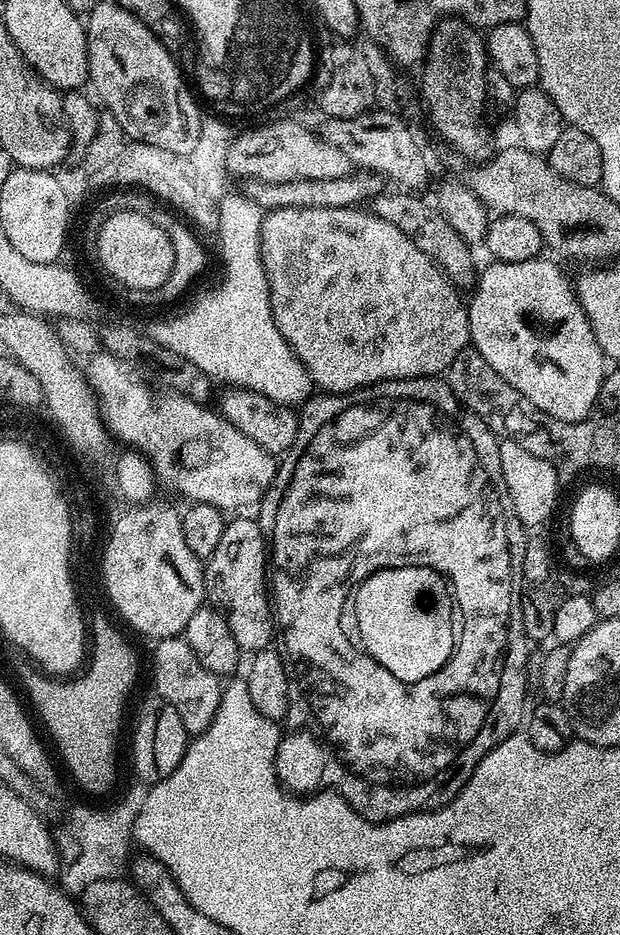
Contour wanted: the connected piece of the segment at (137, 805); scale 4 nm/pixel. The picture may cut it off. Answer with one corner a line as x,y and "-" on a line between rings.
143,787
132,788
113,808
80,808
69,818
68,836
72,839
73,846
76,847
76,857
73,858
72,865
69,868
67,865
59,873
59,887
63,888
69,894
79,894
86,890
86,886
90,886
90,882
114,880
123,873
120,872
123,868
125,871
126,865
130,860
130,855
128,856
128,840
130,844
130,841
133,839
132,827
138,818
138,810
142,810
144,794
145,789

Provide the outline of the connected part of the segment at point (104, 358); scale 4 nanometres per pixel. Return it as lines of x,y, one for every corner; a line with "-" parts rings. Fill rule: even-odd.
100,350
95,353
87,361
88,369
86,368
86,375
88,377
88,384
92,388
93,394
96,395
96,399
100,401
100,416
104,419
104,426
108,429
109,433
113,437
116,436
124,443
129,449
135,450
152,465
152,470
157,481
160,480
168,488
173,488
180,496
185,496
188,502
195,502
198,504
209,504
215,508
221,510
229,510
228,508
240,508
236,510
248,510
253,506
259,505
260,499
266,494
266,490
272,484
272,479
276,477
276,469
278,467
278,460
273,453
262,450
262,446
258,446
258,442
250,442
250,438
246,438
246,434
242,434
242,430
238,430
228,420
225,420
220,415
219,411
213,410
212,412
203,403
197,400
192,400
188,396
178,396
175,392
169,392
167,390
159,390
155,392
146,381
143,380
141,369
128,363
127,360
120,360
117,356
112,356
107,350

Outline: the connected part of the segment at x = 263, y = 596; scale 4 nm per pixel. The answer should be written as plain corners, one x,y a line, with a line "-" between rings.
237,516
237,520
225,523
214,554
203,565
204,590
207,603
228,620
230,634
234,634
241,653
255,654
274,640
274,612
266,583
266,534
256,519

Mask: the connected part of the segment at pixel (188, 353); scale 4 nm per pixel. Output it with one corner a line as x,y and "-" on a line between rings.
243,194
221,195
216,209
218,226
214,236
220,239
220,260
224,263
220,285
210,289
181,316
150,325
146,335
166,350
174,350
174,354
186,358
186,362
194,362
213,382
221,380
221,385
245,388
279,404
303,405
313,395
314,385
272,317
268,276
260,257
260,223
265,209

